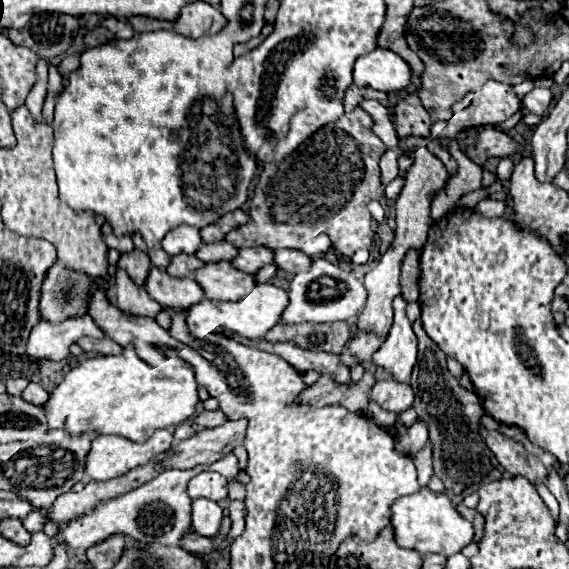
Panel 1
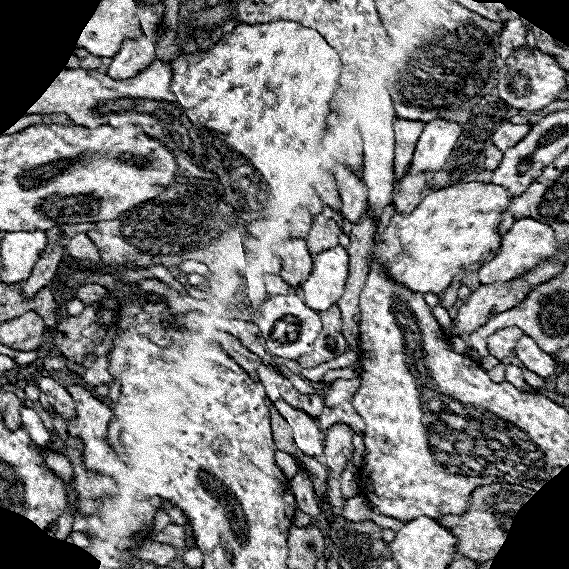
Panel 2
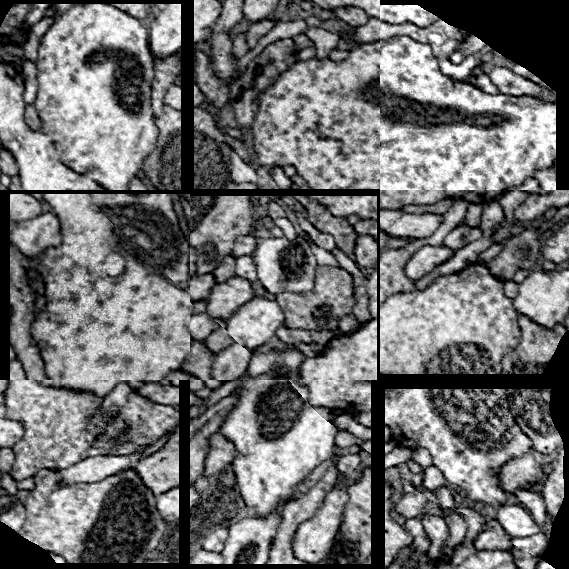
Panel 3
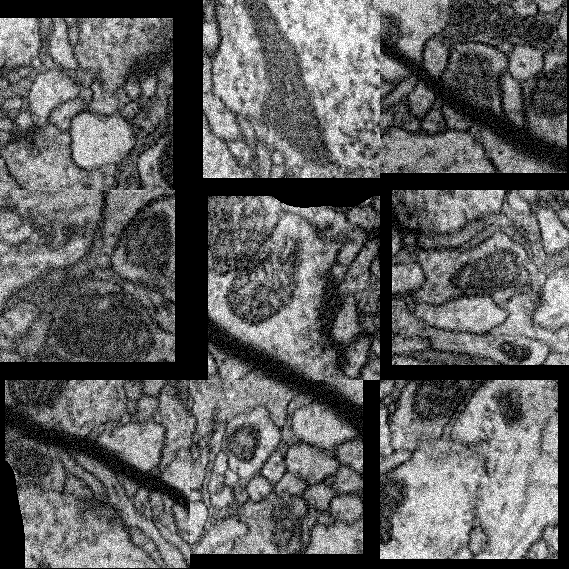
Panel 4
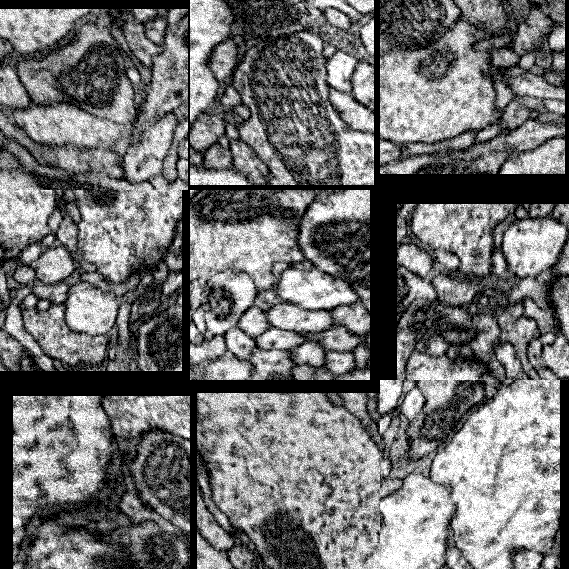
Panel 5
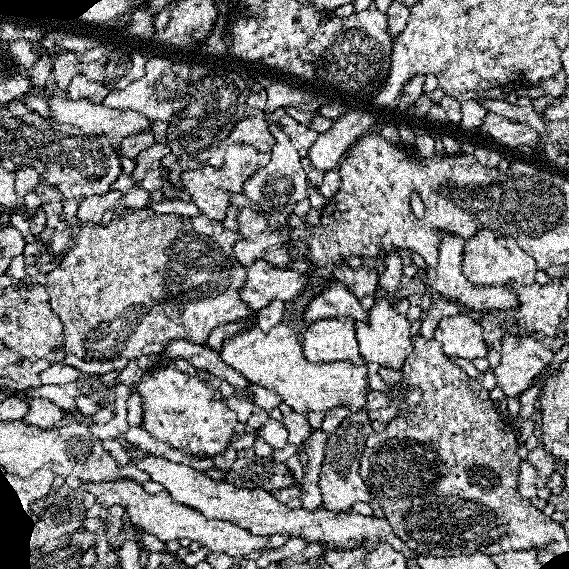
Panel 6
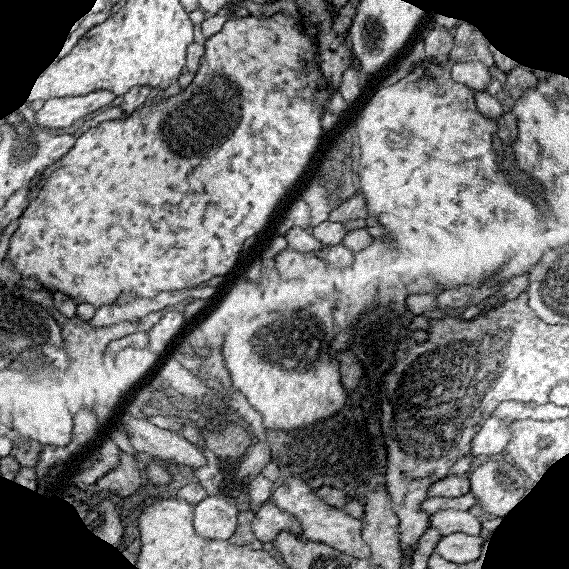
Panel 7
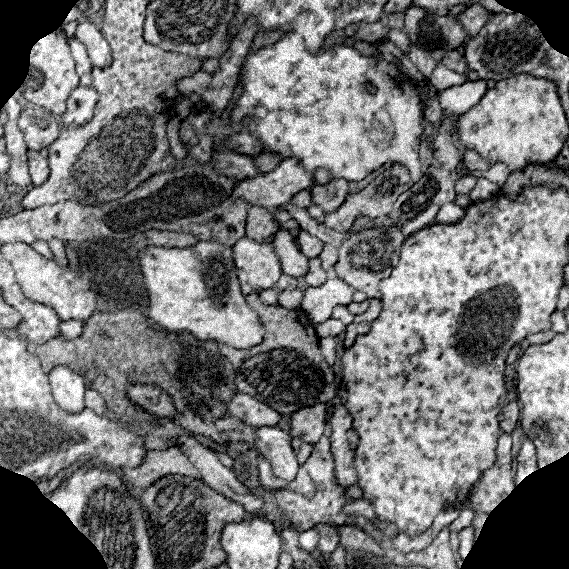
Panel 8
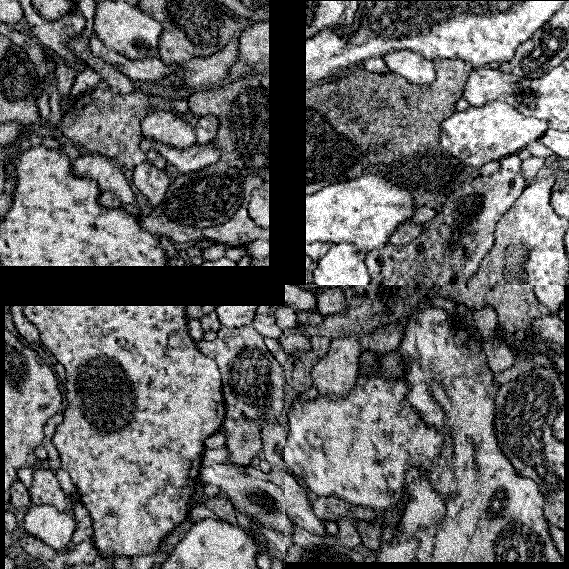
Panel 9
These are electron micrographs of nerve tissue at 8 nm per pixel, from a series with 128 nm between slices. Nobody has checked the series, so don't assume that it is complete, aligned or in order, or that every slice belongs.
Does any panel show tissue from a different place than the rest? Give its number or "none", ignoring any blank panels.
6

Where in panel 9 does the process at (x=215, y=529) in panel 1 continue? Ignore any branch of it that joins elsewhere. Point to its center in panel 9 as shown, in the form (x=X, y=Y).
(x=416, y=70)

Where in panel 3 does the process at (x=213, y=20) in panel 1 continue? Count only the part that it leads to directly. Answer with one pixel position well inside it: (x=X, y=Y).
(x=30, y=237)

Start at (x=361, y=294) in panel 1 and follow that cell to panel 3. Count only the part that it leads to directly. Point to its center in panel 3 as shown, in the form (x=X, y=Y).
(x=281, y=265)

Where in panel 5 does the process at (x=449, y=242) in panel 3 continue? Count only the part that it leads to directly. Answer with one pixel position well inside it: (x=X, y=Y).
(x=535, y=350)

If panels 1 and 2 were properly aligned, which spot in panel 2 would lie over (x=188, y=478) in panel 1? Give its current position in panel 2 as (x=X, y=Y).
(x=506, y=324)

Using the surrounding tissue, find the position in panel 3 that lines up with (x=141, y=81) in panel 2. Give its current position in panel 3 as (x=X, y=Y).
(x=75, y=225)

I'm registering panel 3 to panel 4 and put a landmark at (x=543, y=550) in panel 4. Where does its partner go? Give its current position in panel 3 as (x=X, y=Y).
(x=14, y=185)

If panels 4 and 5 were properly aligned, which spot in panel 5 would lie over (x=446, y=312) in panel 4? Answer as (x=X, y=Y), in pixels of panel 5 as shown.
(x=43, y=119)

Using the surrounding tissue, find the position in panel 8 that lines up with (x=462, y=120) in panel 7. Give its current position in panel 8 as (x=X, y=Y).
(x=376, y=66)

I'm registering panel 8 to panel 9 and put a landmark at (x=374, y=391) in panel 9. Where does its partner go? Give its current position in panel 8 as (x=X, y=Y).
(x=288, y=137)

